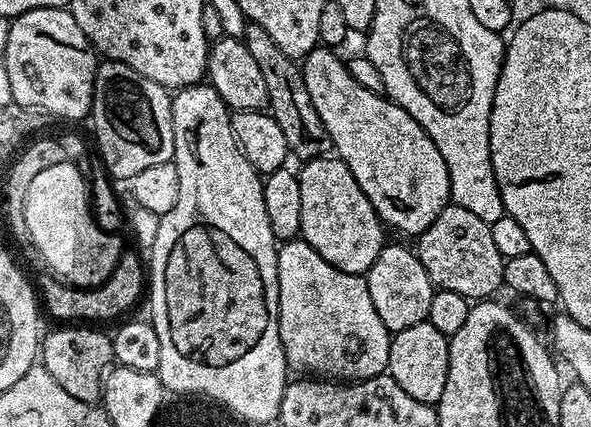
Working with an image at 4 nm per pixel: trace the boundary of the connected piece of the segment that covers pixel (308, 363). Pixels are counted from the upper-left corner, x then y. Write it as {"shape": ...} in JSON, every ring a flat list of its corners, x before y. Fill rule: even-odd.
{"shape":[[300,239,286,241,277,250,277,274,279,275,279,335,285,352,285,363,290,370,298,369,298,374,312,375,317,379,336,379,341,383,365,381,368,377,382,376,389,367,389,343,391,334,387,327,383,327,383,319,375,312,375,303,371,303,371,291,367,291,367,283,364,276,339,271,319,251,315,251,309,244]]}

